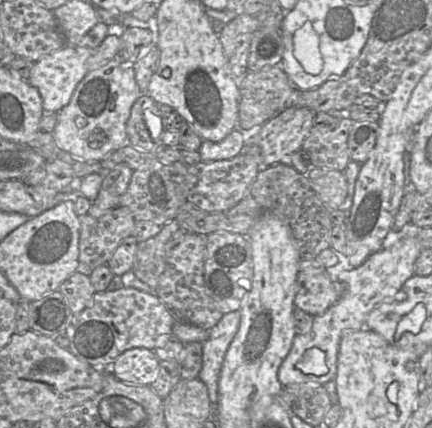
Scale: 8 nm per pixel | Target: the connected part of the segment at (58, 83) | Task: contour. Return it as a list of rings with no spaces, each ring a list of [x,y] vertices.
[[[109,34],[95,50],[83,50],[83,48],[66,43],[62,48],[36,61],[27,80],[30,85],[38,90],[42,99],[44,113],[57,114],[63,109],[69,103],[77,85],[85,75],[116,59],[119,50],[120,39]]]

